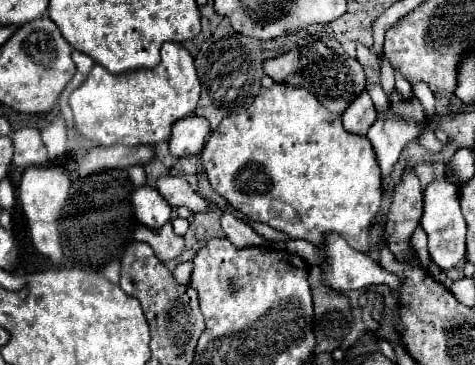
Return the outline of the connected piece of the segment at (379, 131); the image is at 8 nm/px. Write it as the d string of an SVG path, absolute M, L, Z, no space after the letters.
M393 113L389 115L389 119L377 117L377 121L373 123L373 127L367 133L367 139L371 141L373 151L377 155L381 175L389 177L393 173L393 167L401 155L401 149L413 137L417 137L417 133L421 133L422 129L435 131L437 127L438 120L435 119L427 119L419 125L415 121L401 121Z

